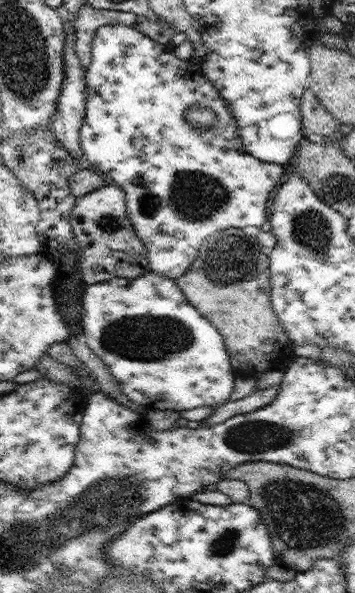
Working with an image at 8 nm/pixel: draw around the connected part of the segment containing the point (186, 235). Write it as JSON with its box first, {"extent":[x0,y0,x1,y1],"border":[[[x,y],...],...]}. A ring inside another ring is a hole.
{"extent":[80,25,283,281],"border":[[[122,25],[101,26],[96,30],[94,39],[92,40],[92,61],[85,69],[86,76],[86,99],[85,99],[85,118],[80,128],[80,145],[83,152],[85,165],[101,172],[108,181],[120,186],[126,194],[126,213],[131,219],[131,224],[135,227],[135,233],[139,235],[139,240],[143,242],[143,246],[147,249],[149,270],[162,274],[165,278],[177,281],[183,276],[189,266],[193,264],[197,250],[201,244],[211,234],[216,231],[239,228],[247,230],[253,226],[261,226],[265,222],[265,204],[271,196],[269,192],[274,192],[279,186],[281,176],[283,176],[283,166],[280,164],[263,162],[256,159],[251,153],[245,149],[240,137],[236,120],[232,117],[227,101],[220,96],[219,91],[204,77],[202,66],[193,62],[191,58],[183,59],[178,57],[174,52],[175,45],[170,43],[161,44],[137,28],[131,28]],[[193,105],[208,106],[217,113],[217,120],[214,126],[210,128],[195,128],[186,120],[185,115],[188,108]]]}

